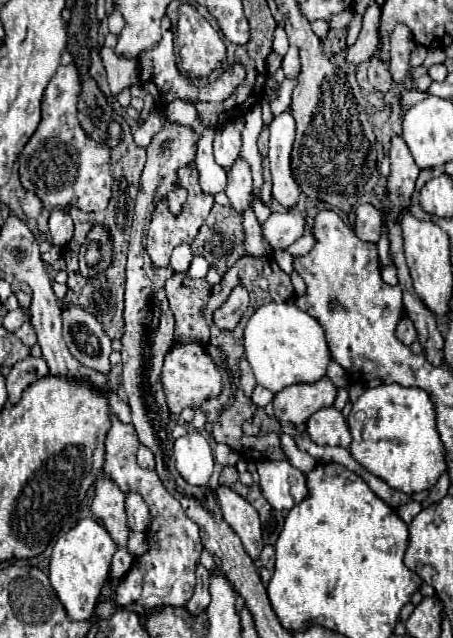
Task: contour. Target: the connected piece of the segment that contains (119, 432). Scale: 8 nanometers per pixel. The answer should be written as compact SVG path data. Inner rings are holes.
M114 414L110 416L112 428L106 436L106 462L104 472L120 486L124 494L138 492L144 502L148 504L152 522L146 530L148 546L150 550L136 558L132 564L132 570L120 580L116 586L116 604L130 606L130 604L142 604L146 608L154 606L186 606L196 584L196 566L202 552L202 540L198 526L186 516L184 508L178 504L178 500L164 488L158 474L154 470L144 470L136 462L138 452L138 436L132 424L122 424ZM176 594L176 596L170 596ZM150 596L150 598L148 598Z

